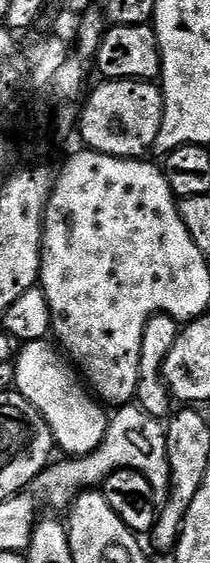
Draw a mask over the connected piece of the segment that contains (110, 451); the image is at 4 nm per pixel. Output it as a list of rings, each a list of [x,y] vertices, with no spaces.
[[[126,405],[110,418],[107,433],[94,451],[76,457],[61,457],[61,460],[58,458],[50,462],[49,466],[37,475],[36,486],[45,487],[46,501],[55,510],[64,512],[73,506],[73,500],[80,492],[100,488],[111,473],[138,471],[143,473],[143,477],[147,477],[147,481],[151,481],[155,498],[163,501],[169,495],[166,430],[166,424],[151,417],[151,413],[136,405]]]

